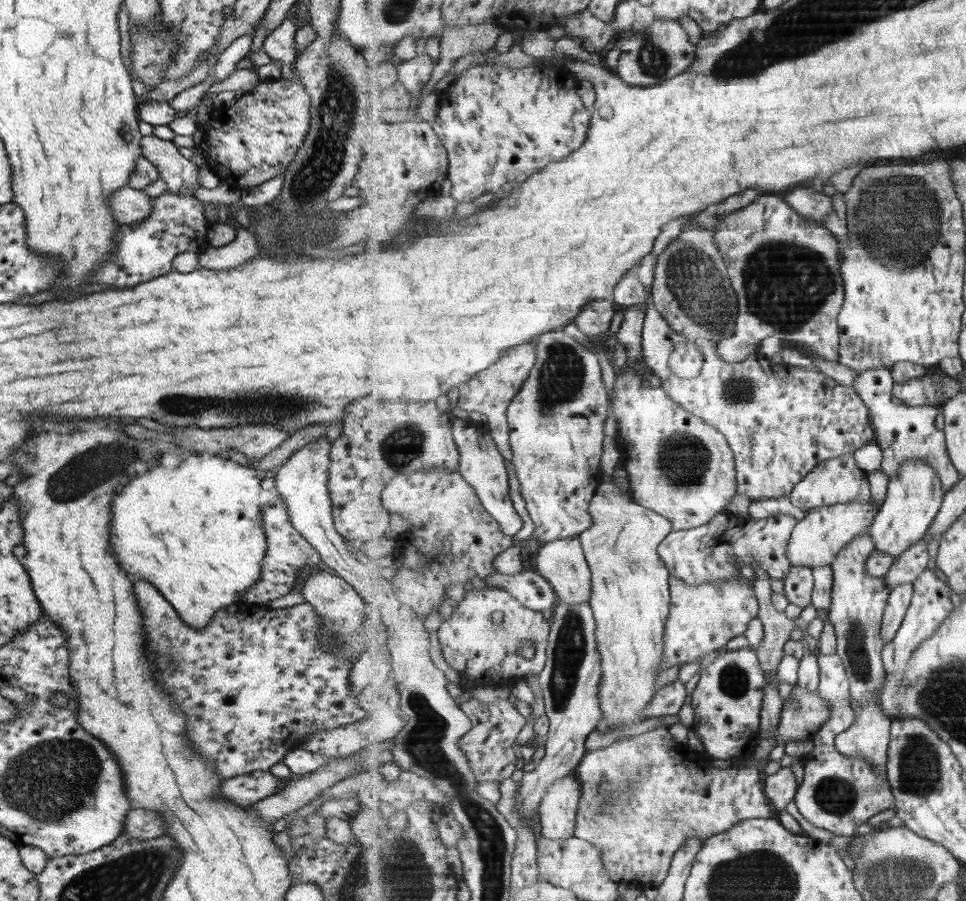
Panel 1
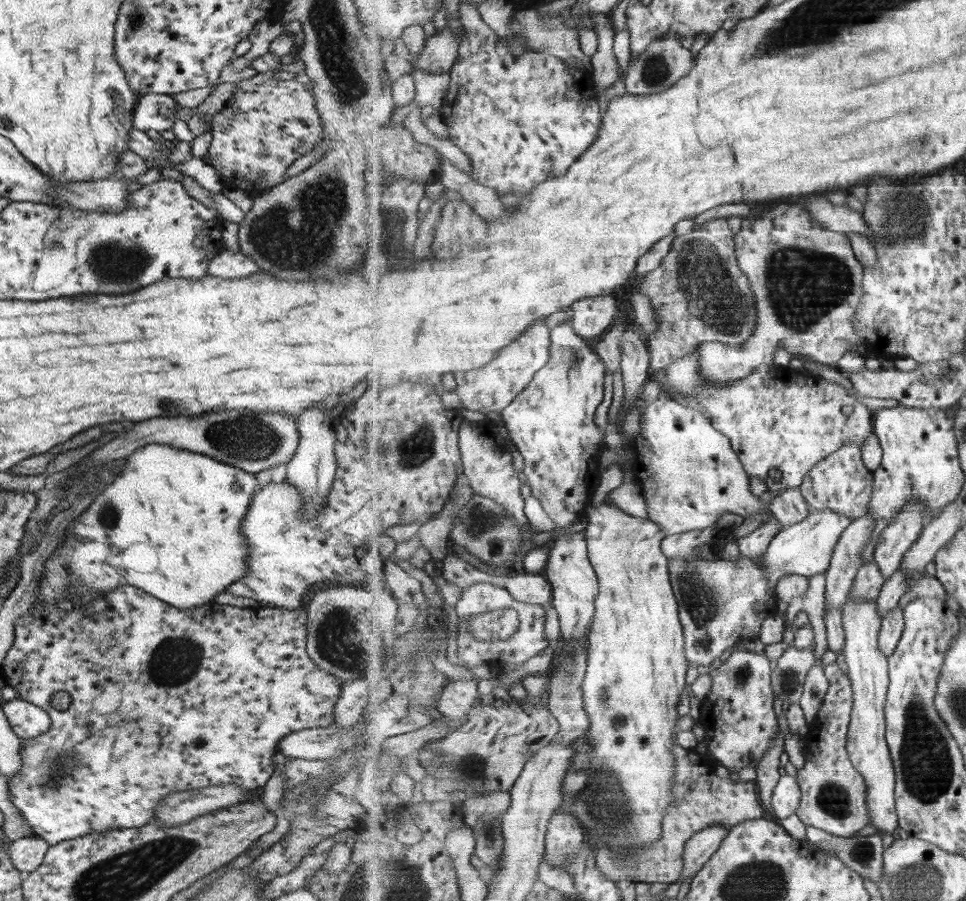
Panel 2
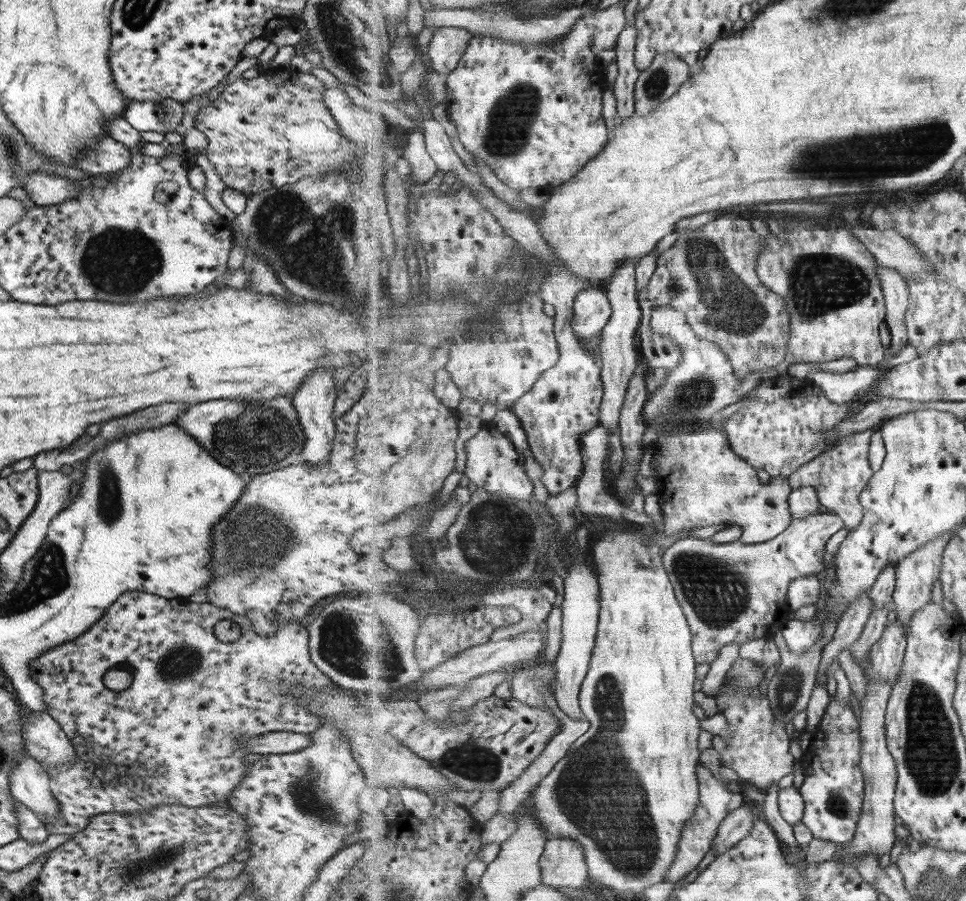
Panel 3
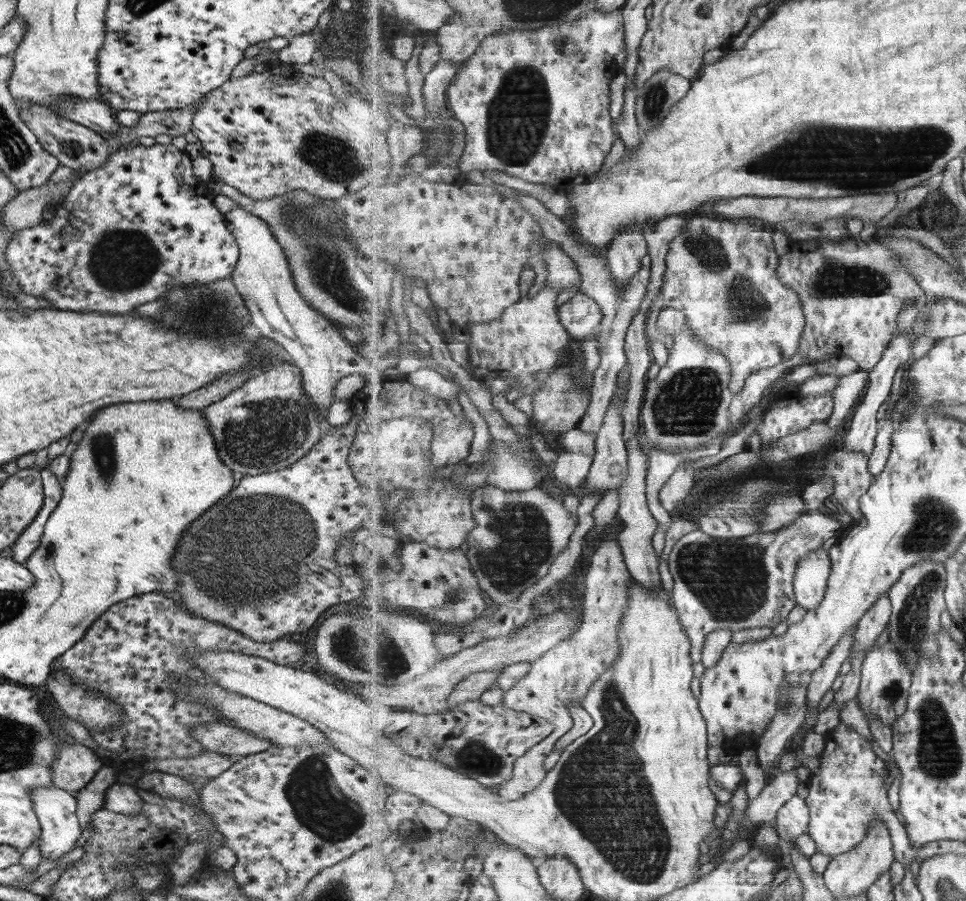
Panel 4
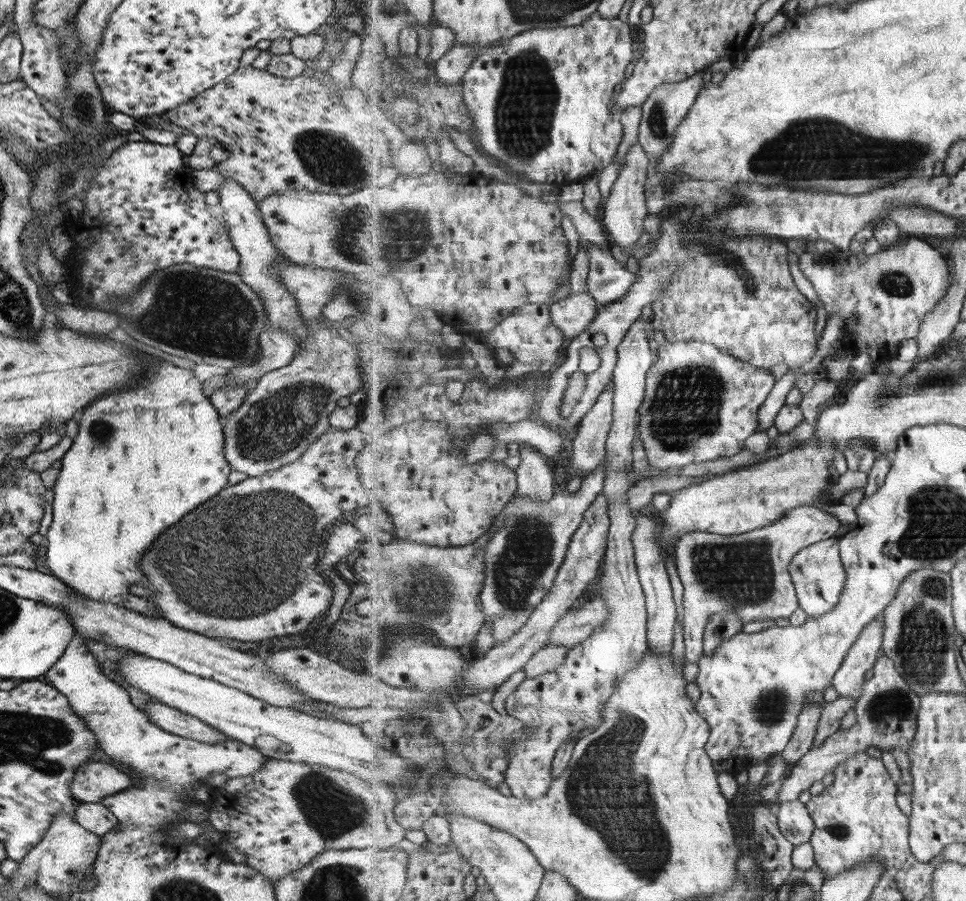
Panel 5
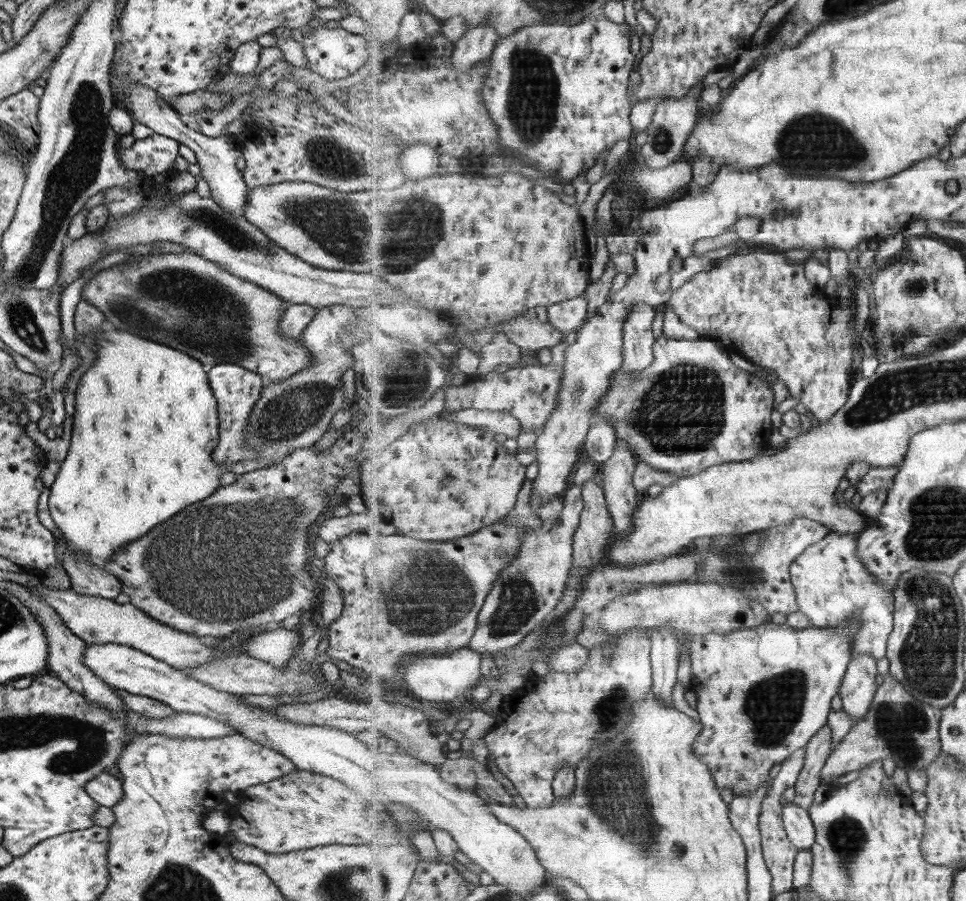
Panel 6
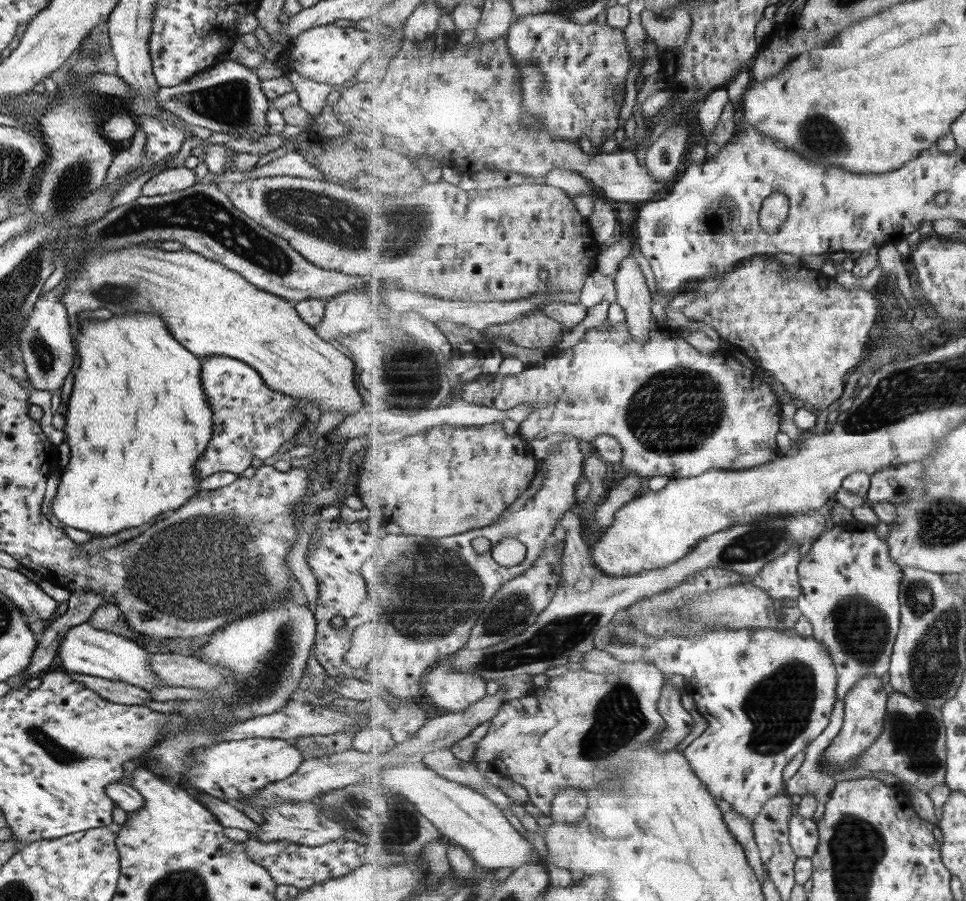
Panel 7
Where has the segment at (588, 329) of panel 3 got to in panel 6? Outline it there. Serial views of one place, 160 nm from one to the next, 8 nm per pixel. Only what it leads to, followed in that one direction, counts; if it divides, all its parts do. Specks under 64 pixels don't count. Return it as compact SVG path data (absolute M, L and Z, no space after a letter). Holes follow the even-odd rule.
M579 296L571 300L564 300L548 308L550 323L562 333L569 334L585 324L587 312L587 298Z

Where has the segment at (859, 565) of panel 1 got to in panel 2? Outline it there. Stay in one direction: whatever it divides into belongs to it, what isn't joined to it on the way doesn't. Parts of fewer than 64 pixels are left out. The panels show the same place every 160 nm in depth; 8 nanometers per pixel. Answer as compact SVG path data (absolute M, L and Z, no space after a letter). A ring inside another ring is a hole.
M848 596L848 601L841 610L844 616L846 644L843 654L854 690L848 751L852 763L864 775L868 786L870 824L879 830L879 834L892 835L900 827L900 819L896 809L896 767L886 738L886 702L891 678L889 659L880 649L883 618L879 614L877 600L858 600Z

